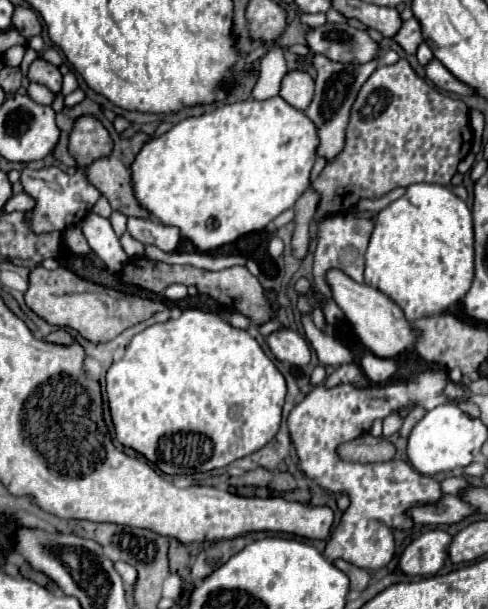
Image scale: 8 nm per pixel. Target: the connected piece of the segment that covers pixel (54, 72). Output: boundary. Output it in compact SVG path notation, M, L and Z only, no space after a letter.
M36 58L30 64L28 78L30 78L30 82L44 84L54 94L58 94L60 88L62 88L62 74L60 74L60 70L54 64L50 64L50 62L42 60L42 58Z

